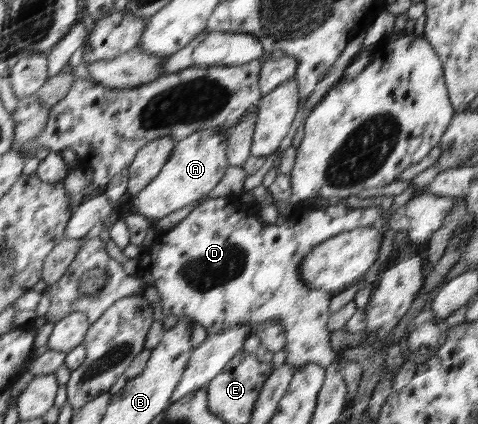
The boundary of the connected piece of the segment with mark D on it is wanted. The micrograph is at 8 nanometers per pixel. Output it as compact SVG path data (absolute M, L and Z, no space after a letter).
M231 194L217 198L209 197L207 200L203 201L203 204L199 204L195 207L190 214L184 220L181 220L174 228L159 234L156 241L148 249L144 250L139 261L141 269L136 274L136 277L140 278L142 282L145 282L147 287L156 286L157 290L161 292L163 295L164 315L173 314L173 316L178 316L180 319L194 319L197 324L204 326L208 335L225 331L228 328L238 325L245 325L248 322L257 324L257 322L267 322L267 320L273 320L274 318L273 322L279 322L285 329L286 341L284 348L287 350L287 356L285 356L284 364L300 367L307 363L317 363L327 368L339 356L338 351L333 351L331 348L331 343L329 342L330 332L326 329L327 323L329 322L328 318L330 317L328 309L329 302L333 293L331 291L307 286L302 281L302 264L305 262L306 256L309 255L315 247L325 243L329 239L333 239L334 236L353 231L355 228L379 224L383 216L383 208L381 204L367 208L345 208L343 204L321 208L314 207L314 209L310 211L310 215L299 220L293 228L289 228L287 224L283 224L283 220L276 224L271 224L271 220L263 220L263 212L259 210L259 202L243 203L240 194Z

